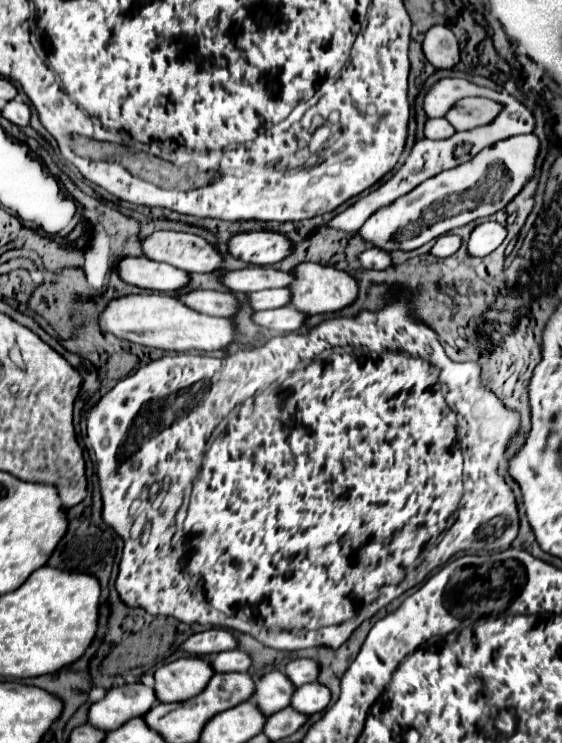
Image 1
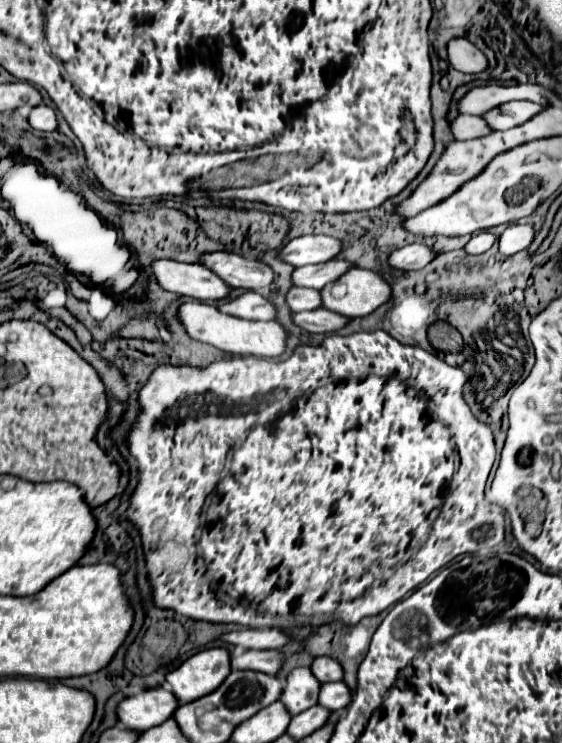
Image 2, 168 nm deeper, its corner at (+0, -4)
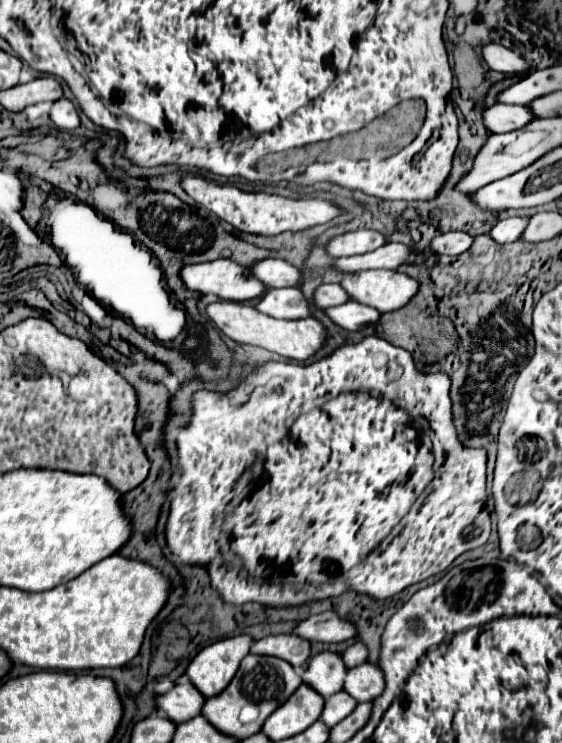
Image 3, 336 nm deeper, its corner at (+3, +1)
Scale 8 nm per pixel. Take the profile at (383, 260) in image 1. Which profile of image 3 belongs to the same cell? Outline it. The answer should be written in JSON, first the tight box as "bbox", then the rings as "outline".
{"bbox":[427,231,473,255],"outline":[[[449,231],[449,233],[441,233],[433,237],[427,251],[433,255],[459,255],[467,251],[471,243],[473,243],[471,235],[461,231]]]}

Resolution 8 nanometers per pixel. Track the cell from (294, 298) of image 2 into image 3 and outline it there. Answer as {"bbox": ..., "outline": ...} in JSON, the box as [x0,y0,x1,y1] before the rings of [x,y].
{"bbox":[313,283,349,309],"outline":[[[333,283],[319,285],[319,287],[315,289],[315,293],[313,293],[313,303],[315,303],[319,309],[327,309],[327,307],[345,303],[347,299],[349,299],[349,295],[347,295],[339,285],[333,285]]]}

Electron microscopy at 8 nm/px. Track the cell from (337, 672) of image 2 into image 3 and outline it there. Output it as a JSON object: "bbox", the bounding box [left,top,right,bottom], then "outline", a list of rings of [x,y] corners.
{"bbox":[339,643,367,669],"outline":[[[355,643],[355,645],[347,647],[345,651],[341,651],[339,655],[341,655],[341,659],[343,659],[345,667],[347,667],[347,669],[353,669],[355,665],[365,663],[365,657],[367,657],[367,647],[365,647],[363,643]]]}

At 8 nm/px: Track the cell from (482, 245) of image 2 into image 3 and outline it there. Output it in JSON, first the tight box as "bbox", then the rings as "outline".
{"bbox":[487,217,527,243],"outline":[[[511,217],[511,219],[505,219],[505,221],[499,221],[487,235],[497,241],[497,243],[511,243],[511,241],[517,241],[521,231],[525,229],[525,223],[527,219],[521,219],[521,217]]]}

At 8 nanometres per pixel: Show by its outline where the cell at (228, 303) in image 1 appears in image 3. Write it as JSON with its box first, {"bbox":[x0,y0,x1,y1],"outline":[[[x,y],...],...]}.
{"bbox":[255,289,309,319],"outline":[[[269,289],[257,303],[255,309],[277,319],[303,319],[309,317],[309,303],[303,299],[299,289]]]}

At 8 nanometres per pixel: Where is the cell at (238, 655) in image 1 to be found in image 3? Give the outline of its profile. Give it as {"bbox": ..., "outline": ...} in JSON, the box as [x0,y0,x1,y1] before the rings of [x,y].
{"bbox":[251,635,309,669],"outline":[[[273,635],[273,637],[265,637],[259,639],[251,645],[253,655],[269,655],[269,657],[279,657],[287,663],[291,663],[295,669],[305,665],[305,661],[309,659],[309,641],[297,637],[297,635]]]}

